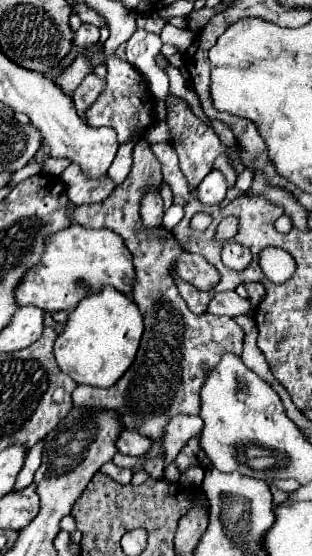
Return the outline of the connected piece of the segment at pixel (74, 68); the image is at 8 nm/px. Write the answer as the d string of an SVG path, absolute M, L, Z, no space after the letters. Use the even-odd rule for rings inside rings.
M78 55L64 71L60 71L60 75L54 77L54 83L58 87L62 87L66 91L66 95L74 95L76 87L84 81L86 75L94 73L94 65L90 61L90 57L86 55Z

